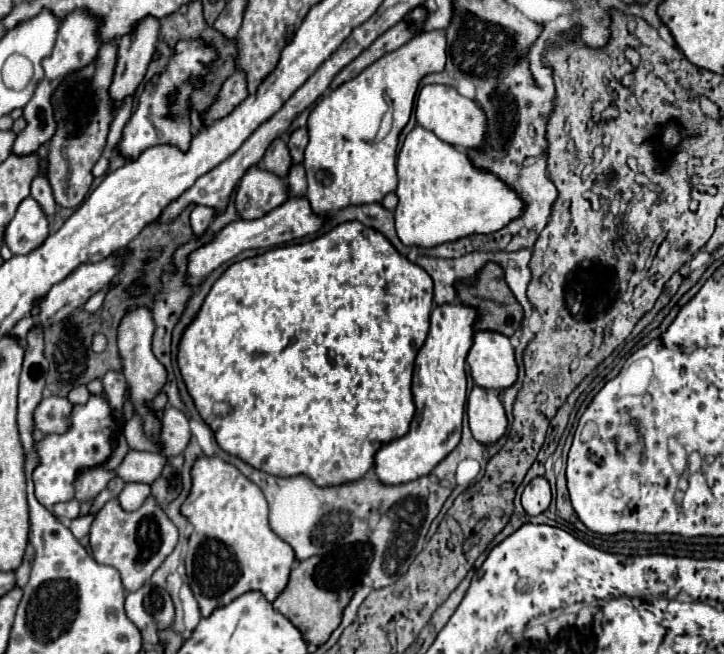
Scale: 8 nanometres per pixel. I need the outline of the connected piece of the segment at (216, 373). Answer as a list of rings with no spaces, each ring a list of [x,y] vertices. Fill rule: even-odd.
[[[357,220],[343,222],[313,240],[271,248],[265,254],[231,264],[209,290],[197,316],[183,330],[183,336],[179,340],[177,364],[185,380],[187,392],[195,402],[197,412],[215,432],[215,440],[225,452],[273,476],[303,474],[311,478],[317,486],[337,486],[341,482],[359,480],[365,472],[373,468],[373,456],[383,444],[407,434],[411,418],[415,414],[415,404],[411,394],[413,360],[429,332],[431,304],[433,304],[433,280],[429,278],[429,274],[425,274],[421,266],[401,256],[381,232],[367,228]],[[215,402],[227,402],[231,406],[231,412],[227,416],[217,416],[213,412]]]

